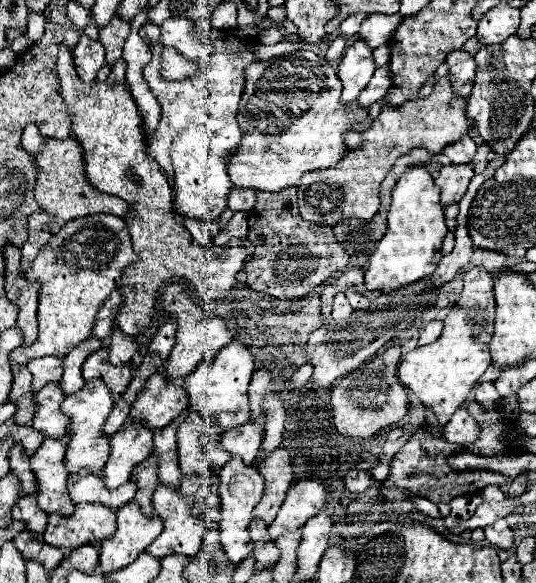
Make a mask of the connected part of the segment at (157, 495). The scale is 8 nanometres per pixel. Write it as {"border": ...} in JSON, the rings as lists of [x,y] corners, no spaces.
{"border":[[[158,485],[154,491],[154,511],[164,519],[164,531],[150,543],[150,547],[146,547],[146,551],[154,557],[166,557],[172,553],[182,553],[182,555],[190,555],[194,557],[202,545],[202,535],[204,535],[204,521],[200,515],[194,515],[194,499],[182,495],[178,489],[170,487],[170,485]]]}

